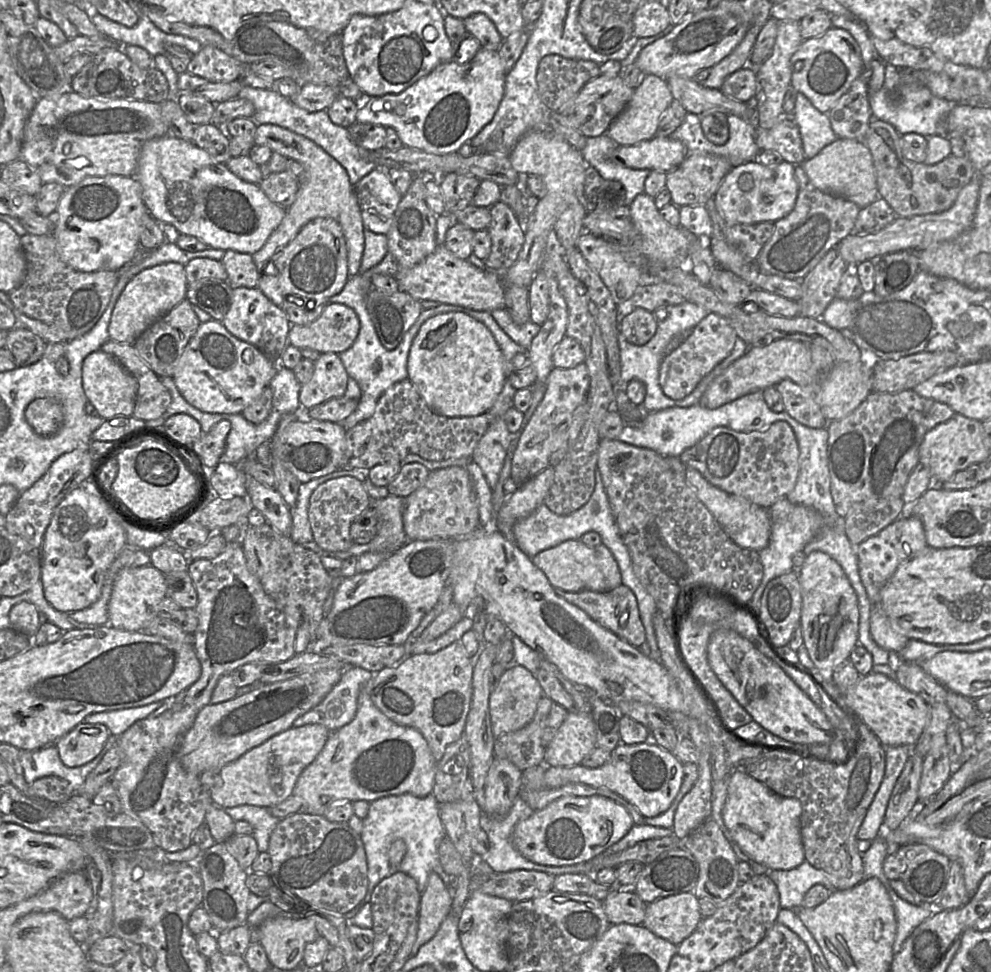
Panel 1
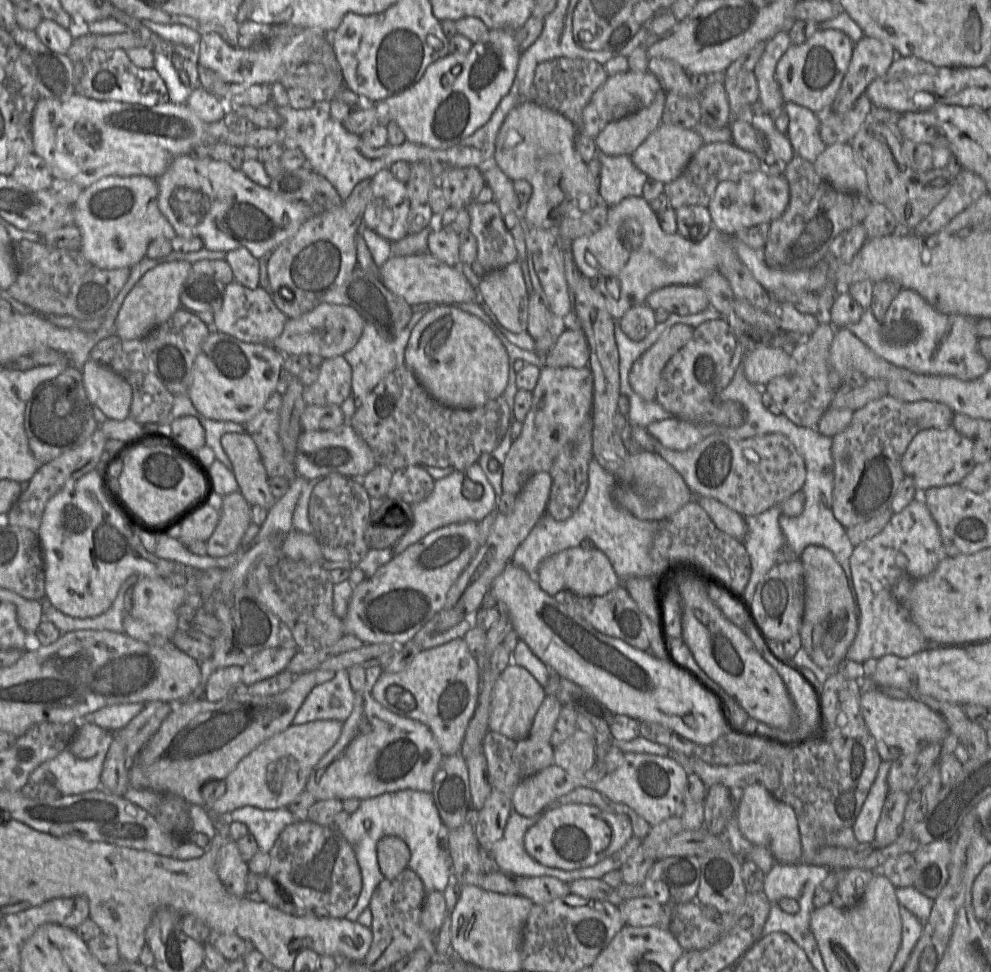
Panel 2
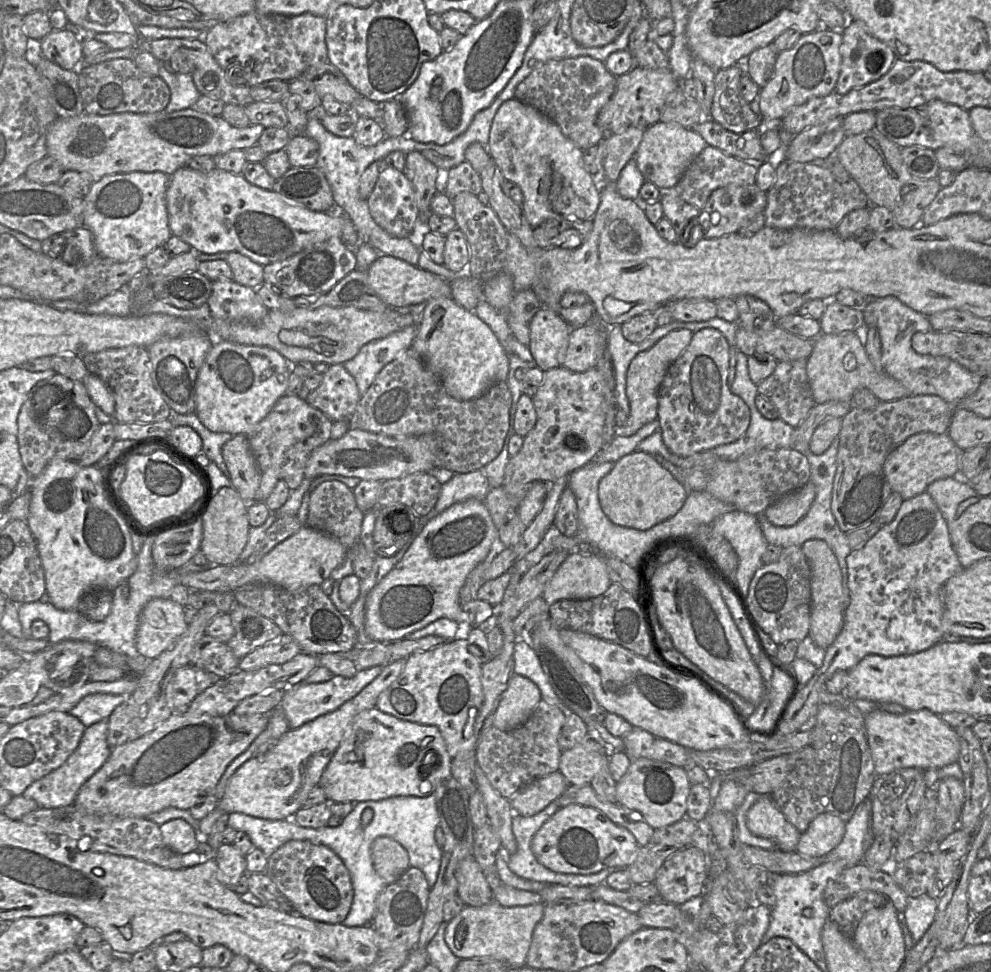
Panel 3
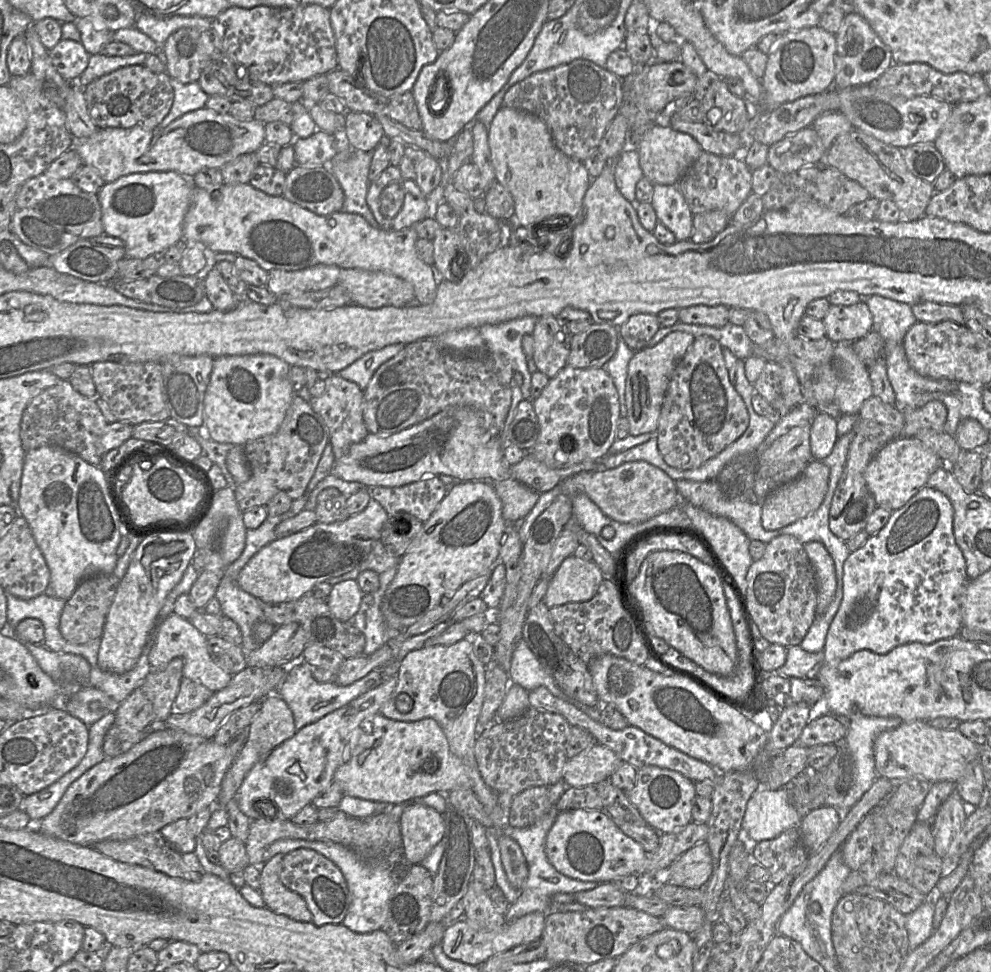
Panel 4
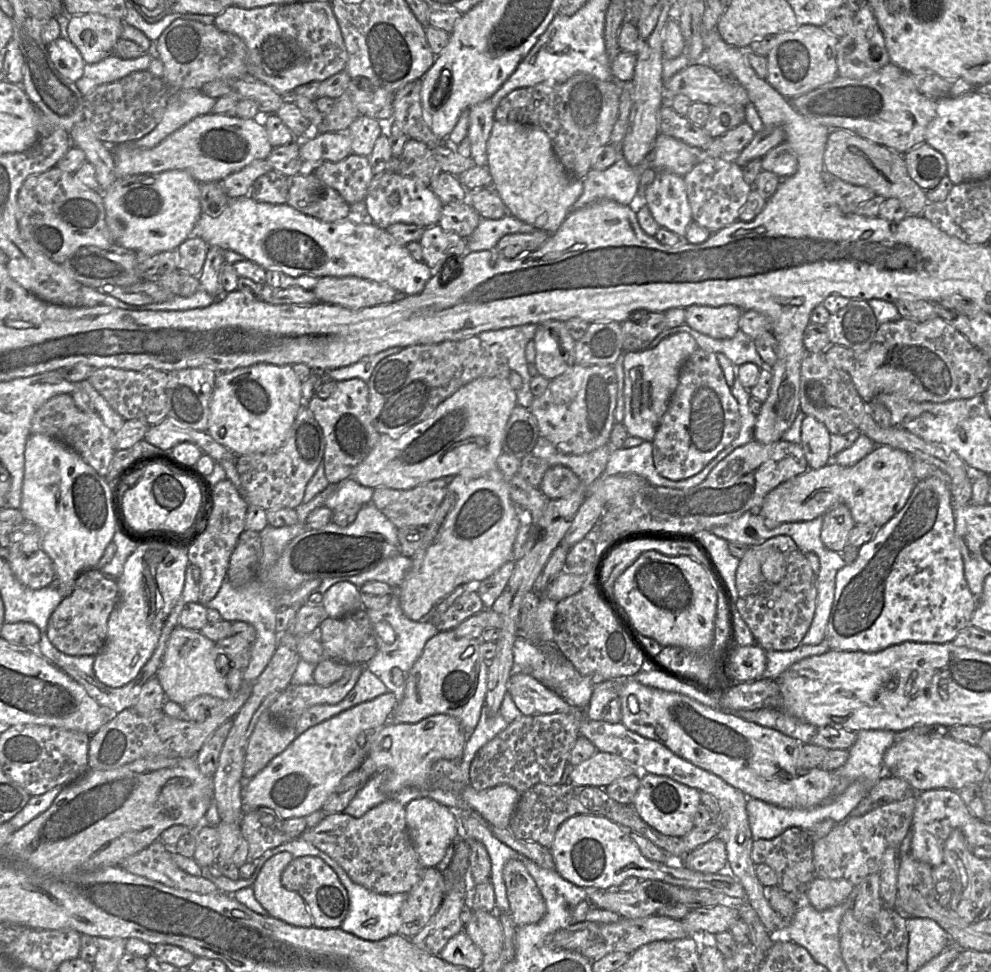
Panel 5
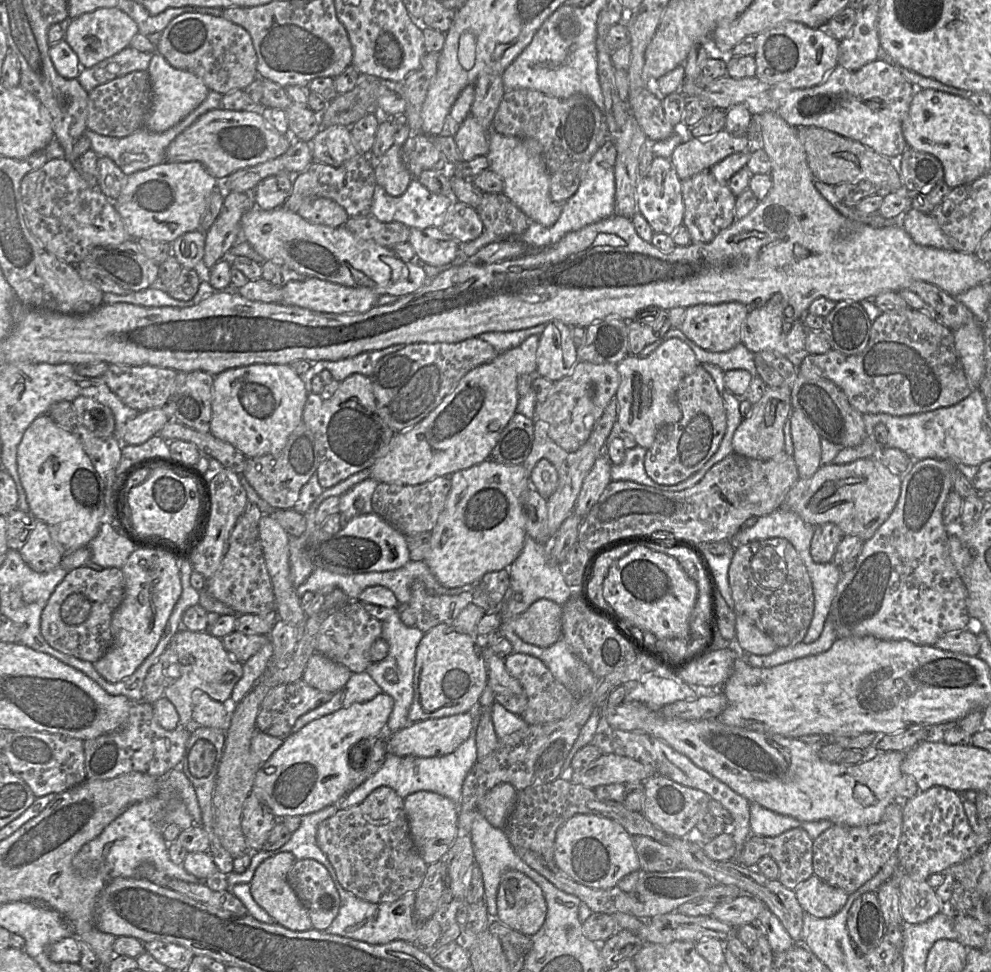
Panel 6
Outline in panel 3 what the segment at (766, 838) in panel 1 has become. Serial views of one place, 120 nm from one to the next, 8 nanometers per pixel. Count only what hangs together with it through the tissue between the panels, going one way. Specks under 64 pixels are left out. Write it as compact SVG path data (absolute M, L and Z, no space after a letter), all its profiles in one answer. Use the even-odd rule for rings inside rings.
M762 795L748 810L747 828L756 836L775 841L781 850L796 850L800 832L787 821L770 795Z

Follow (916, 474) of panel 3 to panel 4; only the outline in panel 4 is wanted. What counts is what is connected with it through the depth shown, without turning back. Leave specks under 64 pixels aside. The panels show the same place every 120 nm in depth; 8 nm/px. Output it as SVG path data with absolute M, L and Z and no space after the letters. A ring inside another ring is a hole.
M915 437L899 438L885 445L868 464L864 478L877 506L895 511L926 486L930 475L943 464L930 448Z

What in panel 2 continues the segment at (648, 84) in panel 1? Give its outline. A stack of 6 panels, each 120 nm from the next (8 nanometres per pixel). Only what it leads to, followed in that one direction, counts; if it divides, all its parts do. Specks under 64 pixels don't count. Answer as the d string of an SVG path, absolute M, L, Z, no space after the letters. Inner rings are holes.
M662 88L649 107L609 123L594 139L598 150L609 156L631 155L662 123L665 101Z

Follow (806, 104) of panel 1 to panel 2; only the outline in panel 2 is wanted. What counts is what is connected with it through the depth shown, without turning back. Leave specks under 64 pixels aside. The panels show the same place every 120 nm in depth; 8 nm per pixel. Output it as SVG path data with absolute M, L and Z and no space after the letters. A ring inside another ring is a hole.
M786 102L783 110L789 117L786 135L794 154L813 165L817 157L827 147L819 134L821 115L794 102Z

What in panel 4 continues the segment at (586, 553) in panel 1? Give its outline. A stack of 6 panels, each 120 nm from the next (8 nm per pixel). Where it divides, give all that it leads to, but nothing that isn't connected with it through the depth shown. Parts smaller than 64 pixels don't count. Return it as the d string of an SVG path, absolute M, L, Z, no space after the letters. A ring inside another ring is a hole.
M567 557L550 578L544 597L548 608L571 602L585 602L594 597L604 580L598 565L592 561Z

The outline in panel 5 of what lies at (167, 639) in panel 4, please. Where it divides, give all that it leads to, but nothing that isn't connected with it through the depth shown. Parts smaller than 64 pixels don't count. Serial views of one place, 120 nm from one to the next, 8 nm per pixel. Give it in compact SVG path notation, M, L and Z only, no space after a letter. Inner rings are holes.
M178 625L170 634L162 663L156 672L167 700L181 706L200 695L222 700L234 696L243 683L243 671L234 666L229 655L200 631Z

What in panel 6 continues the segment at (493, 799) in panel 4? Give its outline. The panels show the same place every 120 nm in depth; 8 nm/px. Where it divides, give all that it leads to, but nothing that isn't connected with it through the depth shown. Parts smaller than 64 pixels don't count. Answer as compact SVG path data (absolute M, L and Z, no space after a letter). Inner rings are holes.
M470 603L454 620L438 624L423 634L415 652L413 699L408 711L409 724L476 709L487 685L484 645L477 635L476 626L486 613ZM517 870L502 874L496 904L496 918L529 937L540 930L546 919L547 904L542 889Z

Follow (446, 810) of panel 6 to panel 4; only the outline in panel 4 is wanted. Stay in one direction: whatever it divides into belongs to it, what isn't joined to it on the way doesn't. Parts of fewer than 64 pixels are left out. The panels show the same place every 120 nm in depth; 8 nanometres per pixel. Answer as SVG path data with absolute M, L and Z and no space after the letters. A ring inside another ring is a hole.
M410 802L400 814L400 830L405 860L416 865L442 840L444 819L433 808L419 802Z

